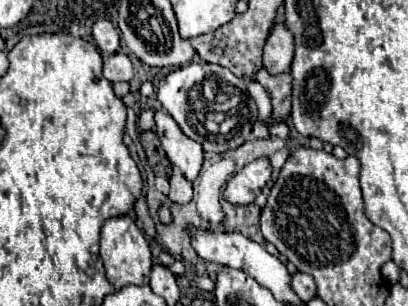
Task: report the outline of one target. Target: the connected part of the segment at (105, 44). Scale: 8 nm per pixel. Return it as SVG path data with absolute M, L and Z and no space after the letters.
M99 19L93 25L93 39L95 39L97 47L103 49L105 53L117 53L119 51L119 39L121 39L119 27L107 19Z

